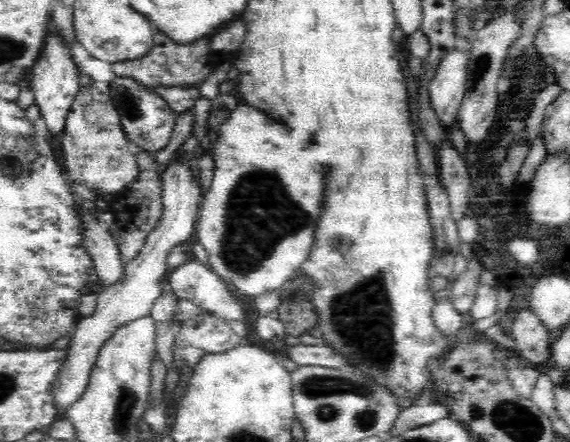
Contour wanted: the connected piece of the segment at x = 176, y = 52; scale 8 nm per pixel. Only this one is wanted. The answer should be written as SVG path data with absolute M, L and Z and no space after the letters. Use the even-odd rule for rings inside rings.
M156 33L156 39L154 39L154 45L150 48L150 51L140 59L134 59L133 62L116 62L111 63L111 71L114 73L116 78L130 78L134 79L140 85L146 88L157 88L159 86L166 87L178 87L178 86L191 86L199 81L205 81L206 77L211 73L214 73L214 65L210 62L212 61L212 51L211 51L211 39L210 37L202 37L194 43L188 43L188 45L180 45L179 43L170 43L170 39L162 33Z

